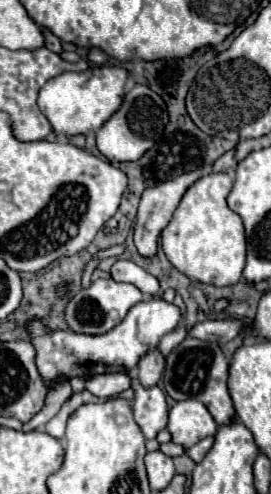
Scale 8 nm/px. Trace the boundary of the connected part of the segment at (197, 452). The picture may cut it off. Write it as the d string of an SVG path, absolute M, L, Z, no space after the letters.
M208 436L208 438L204 438L204 440L200 440L198 444L194 444L192 448L188 448L188 456L198 464L198 462L202 462L202 458L208 454L208 450L212 448L212 444L214 444L214 436Z

